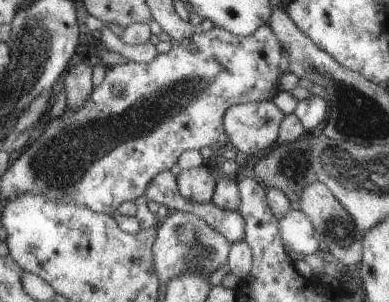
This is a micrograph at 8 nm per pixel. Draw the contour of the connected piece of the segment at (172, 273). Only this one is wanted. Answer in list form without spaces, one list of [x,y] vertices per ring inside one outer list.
[[[171,211],[162,220],[154,241],[154,267],[164,285],[174,277],[194,273],[210,277],[228,261],[231,244],[214,227],[189,212]]]

